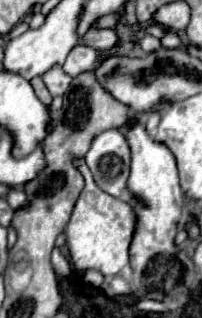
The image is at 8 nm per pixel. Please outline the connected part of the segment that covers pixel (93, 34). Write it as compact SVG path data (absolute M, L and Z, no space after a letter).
M90 28L84 34L84 42L96 50L108 50L108 48L112 48L112 30Z

